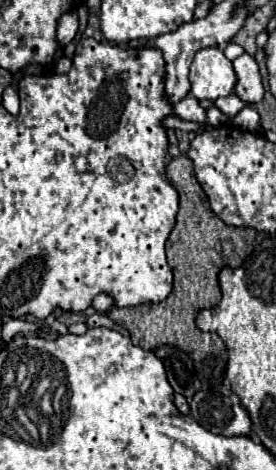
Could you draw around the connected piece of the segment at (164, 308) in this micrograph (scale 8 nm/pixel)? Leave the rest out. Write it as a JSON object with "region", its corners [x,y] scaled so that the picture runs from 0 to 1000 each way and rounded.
{"region":[[[634,332],[620,336],[620,345],[605,349],[605,379],[612,387],[634,396],[634,404],[649,409],[649,455],[641,455],[641,477],[605,511],[605,553],[620,562],[620,574],[634,583],[634,600],[627,600],[627,621],[576,647],[511,647],[496,655],[424,655],[409,651],[388,672],[453,694],[467,702],[475,723],[525,740],[525,745],[562,745],[583,732],[620,732],[620,736],[649,736],[656,745],[670,745],[692,762],[699,762],[699,777],[707,798],[736,813],[743,826],[786,826],[808,813],[815,800],[815,770],[822,770],[822,740],[801,719],[775,709],[743,711],[736,702],[721,702],[707,694],[707,672],[728,655],[764,655],[801,638],[801,613],[793,613],[793,596],[786,583],[808,566],[837,566],[859,570],[880,562],[888,545],[909,540],[917,523],[924,523],[924,502],[931,489],[924,485],[851,485],[851,481],[822,481],[808,468],[793,468],[772,447],[757,443],[757,426],[736,409],[736,400],[721,396],[707,370],[699,370],[699,345],[678,332]]]}

